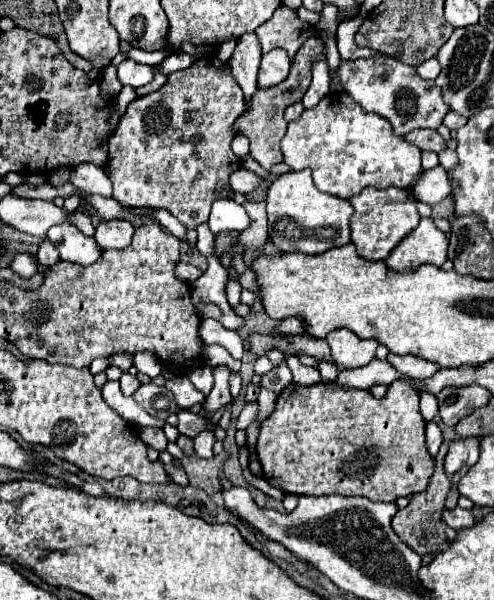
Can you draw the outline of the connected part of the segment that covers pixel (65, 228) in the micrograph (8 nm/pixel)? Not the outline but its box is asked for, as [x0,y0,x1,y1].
[48,224,102,266]

